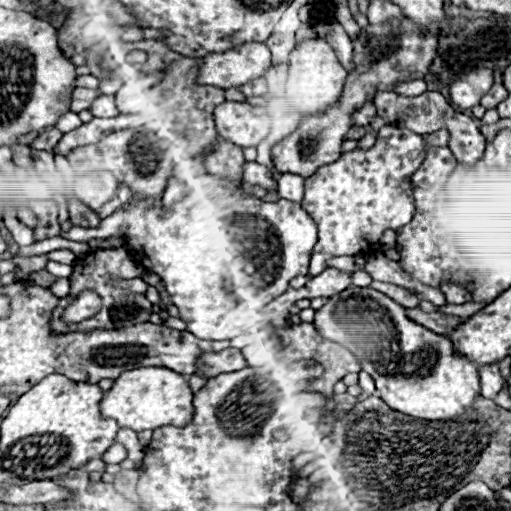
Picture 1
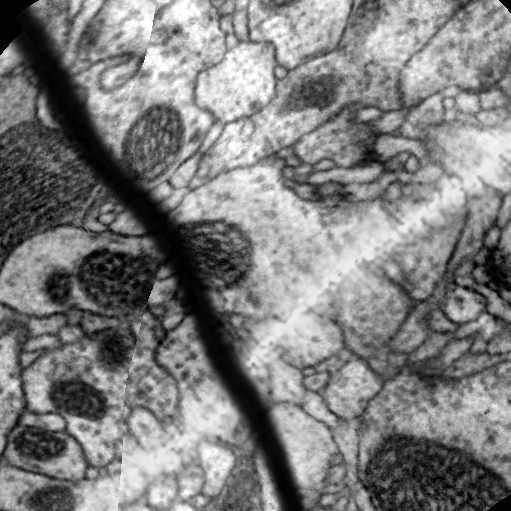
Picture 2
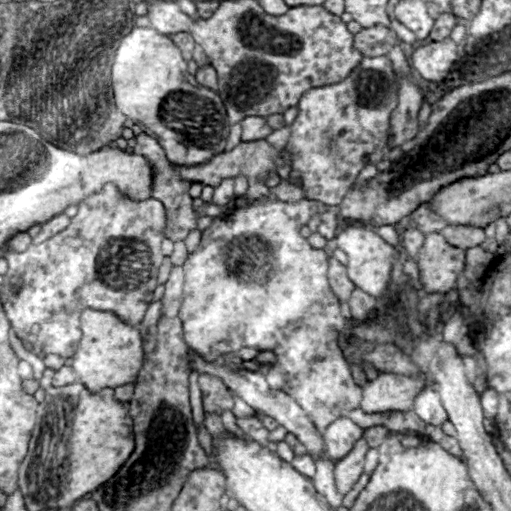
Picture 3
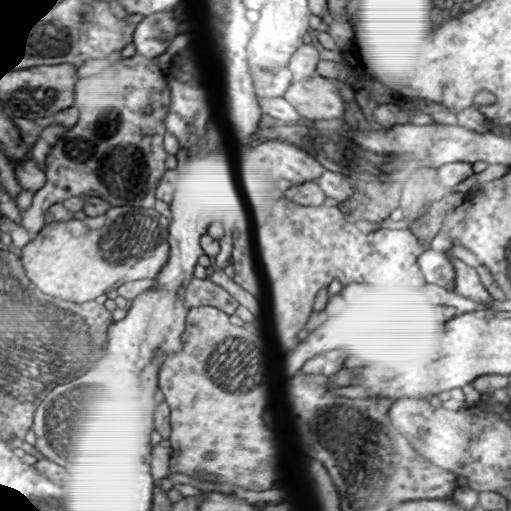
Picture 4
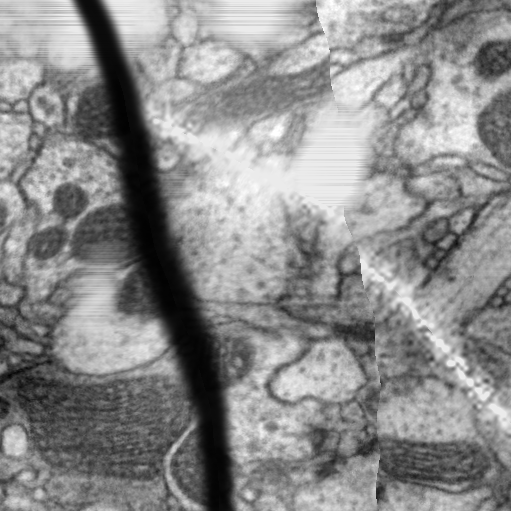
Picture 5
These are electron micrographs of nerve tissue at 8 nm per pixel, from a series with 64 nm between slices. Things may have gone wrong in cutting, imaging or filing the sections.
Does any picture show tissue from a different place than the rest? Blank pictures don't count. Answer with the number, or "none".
none

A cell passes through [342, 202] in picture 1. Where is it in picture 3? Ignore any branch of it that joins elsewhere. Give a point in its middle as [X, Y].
[337, 129]

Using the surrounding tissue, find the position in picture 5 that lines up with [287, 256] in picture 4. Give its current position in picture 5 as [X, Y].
[238, 201]

